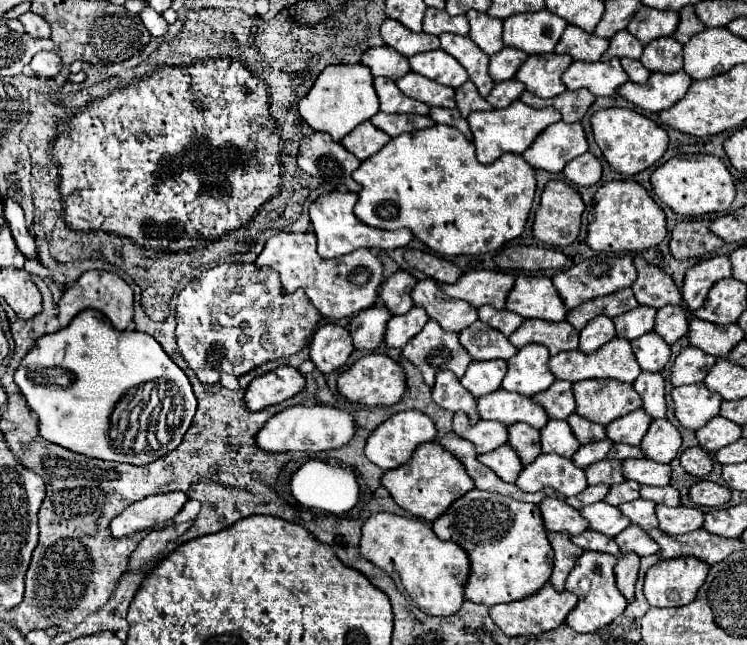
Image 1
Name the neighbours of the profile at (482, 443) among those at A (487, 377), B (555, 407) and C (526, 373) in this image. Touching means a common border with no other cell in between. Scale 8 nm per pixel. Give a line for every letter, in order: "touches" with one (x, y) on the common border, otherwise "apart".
A: apart
B: apart
C: apart

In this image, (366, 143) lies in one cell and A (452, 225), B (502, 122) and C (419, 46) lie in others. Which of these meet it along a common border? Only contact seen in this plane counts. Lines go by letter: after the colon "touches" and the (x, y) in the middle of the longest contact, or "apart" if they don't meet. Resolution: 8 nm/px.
A: touches (377, 150)
B: apart
C: apart

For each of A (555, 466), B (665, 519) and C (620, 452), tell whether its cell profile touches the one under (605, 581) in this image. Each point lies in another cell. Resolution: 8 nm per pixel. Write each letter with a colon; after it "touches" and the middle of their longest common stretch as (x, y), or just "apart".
A: apart
B: apart
C: apart

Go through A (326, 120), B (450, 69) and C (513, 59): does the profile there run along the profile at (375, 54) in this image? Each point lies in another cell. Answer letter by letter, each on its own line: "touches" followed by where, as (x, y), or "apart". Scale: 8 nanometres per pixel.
A: touches (368, 68)
B: touches (409, 64)
C: apart

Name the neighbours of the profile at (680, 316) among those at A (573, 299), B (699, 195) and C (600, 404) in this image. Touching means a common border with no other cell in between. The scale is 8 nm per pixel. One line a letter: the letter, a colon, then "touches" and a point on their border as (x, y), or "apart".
A: apart
B: apart
C: apart

